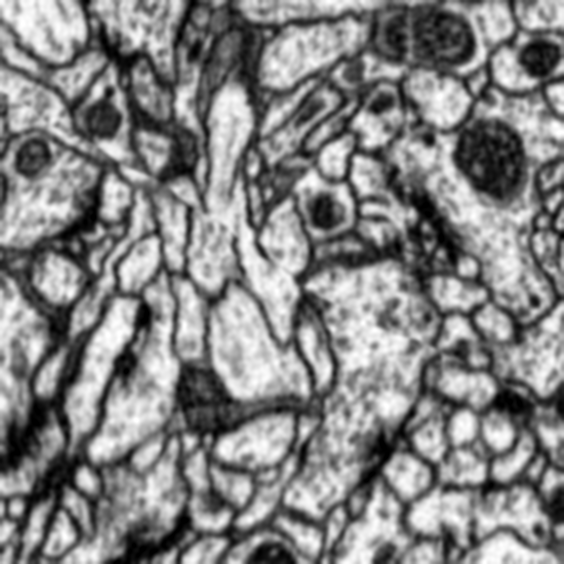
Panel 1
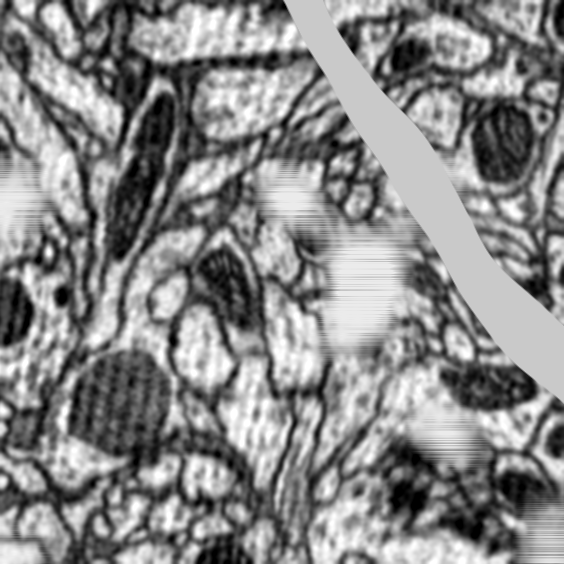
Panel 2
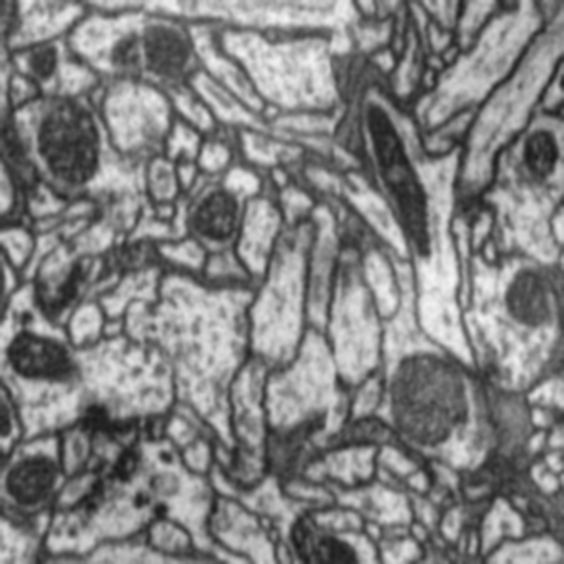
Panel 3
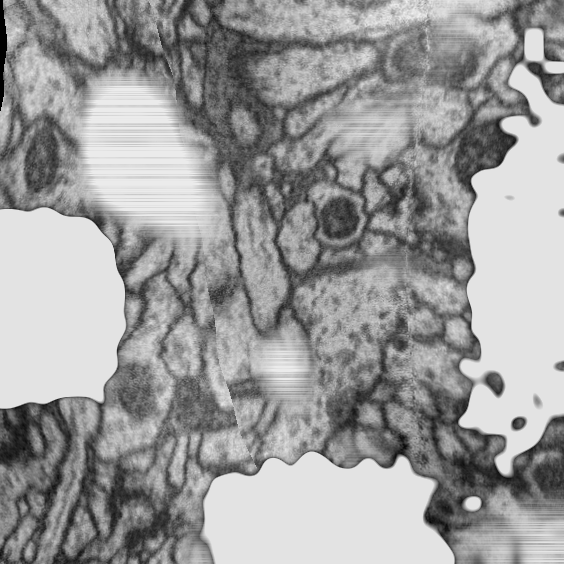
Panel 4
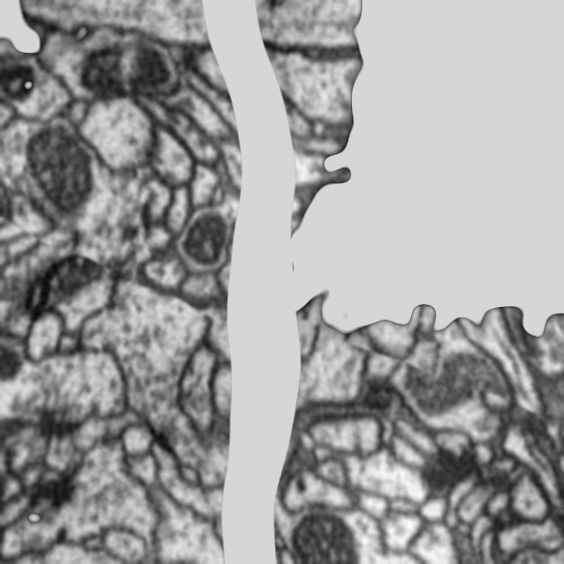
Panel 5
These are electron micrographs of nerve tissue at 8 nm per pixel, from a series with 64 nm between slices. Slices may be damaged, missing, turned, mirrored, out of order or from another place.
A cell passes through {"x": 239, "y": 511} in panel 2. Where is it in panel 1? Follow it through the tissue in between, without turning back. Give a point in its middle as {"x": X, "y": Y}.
{"x": 237, "y": 488}

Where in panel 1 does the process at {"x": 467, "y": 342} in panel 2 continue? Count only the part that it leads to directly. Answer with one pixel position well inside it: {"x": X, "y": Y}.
{"x": 498, "y": 327}

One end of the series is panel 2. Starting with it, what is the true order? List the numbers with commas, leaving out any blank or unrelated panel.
2, 3, 5, 4, 1

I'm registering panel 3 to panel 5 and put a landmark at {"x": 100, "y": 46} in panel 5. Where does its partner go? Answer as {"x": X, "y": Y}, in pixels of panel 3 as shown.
{"x": 120, "y": 24}

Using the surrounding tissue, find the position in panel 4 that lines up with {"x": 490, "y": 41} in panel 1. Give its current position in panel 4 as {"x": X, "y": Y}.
{"x": 499, "y": 50}

